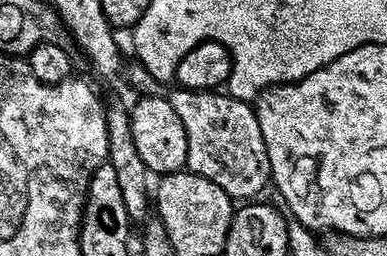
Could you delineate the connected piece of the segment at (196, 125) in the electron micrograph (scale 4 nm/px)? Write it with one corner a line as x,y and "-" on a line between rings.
173,89
170,105
184,123
188,137
187,169
216,183
233,200
250,200
269,185
270,163
257,111
226,92

